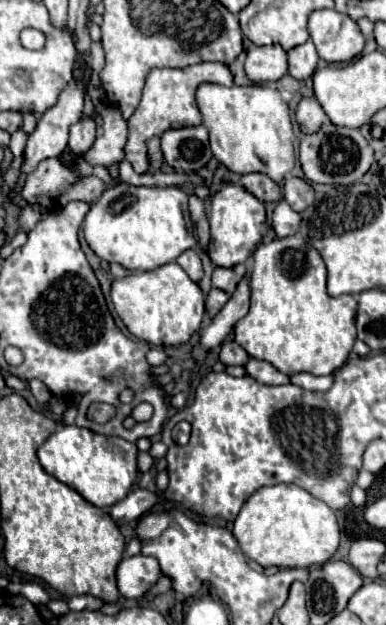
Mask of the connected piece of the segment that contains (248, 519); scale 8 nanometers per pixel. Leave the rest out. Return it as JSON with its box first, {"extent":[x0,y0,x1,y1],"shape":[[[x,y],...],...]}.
{"extent":[233,485,339,567],"shape":[[[271,485],[255,491],[233,523],[243,553],[261,567],[311,567],[323,565],[339,547],[339,525],[335,513],[311,493],[297,485]]]}

